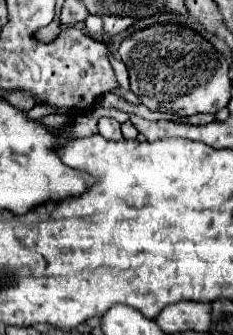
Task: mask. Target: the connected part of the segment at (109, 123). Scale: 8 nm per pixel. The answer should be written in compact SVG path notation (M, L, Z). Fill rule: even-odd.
M101 118L99 120L99 134L107 140L120 140L122 138L121 124L113 118Z

